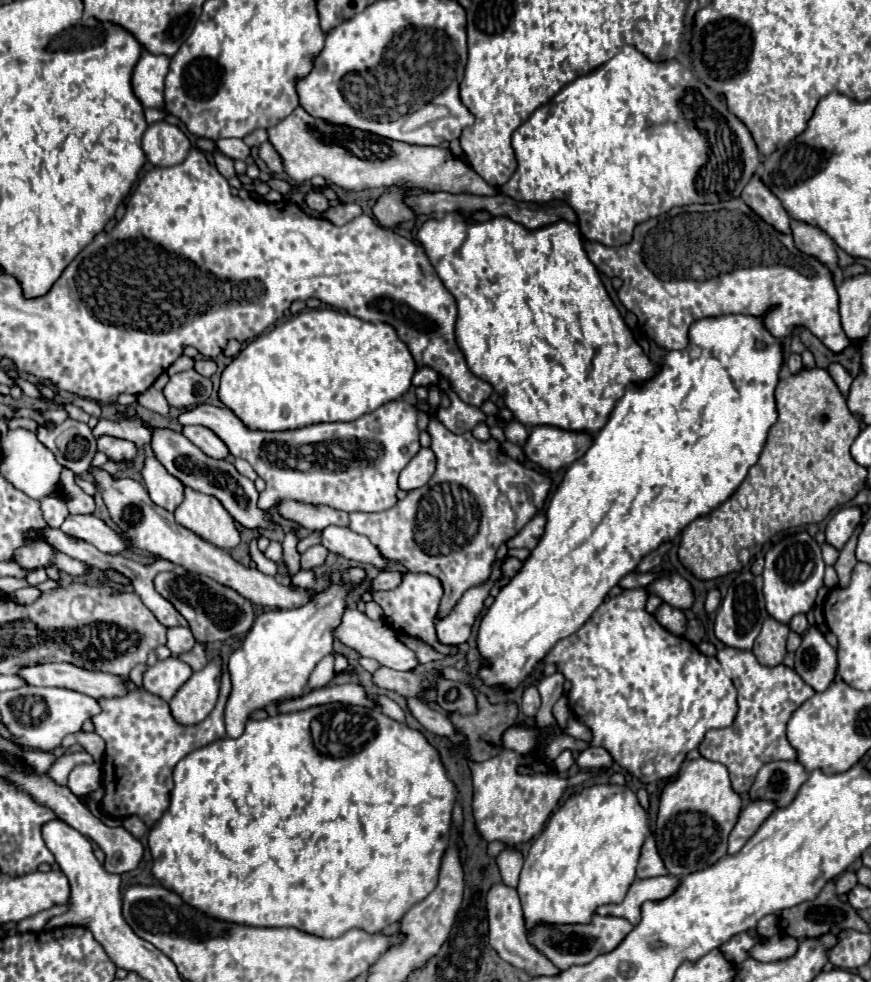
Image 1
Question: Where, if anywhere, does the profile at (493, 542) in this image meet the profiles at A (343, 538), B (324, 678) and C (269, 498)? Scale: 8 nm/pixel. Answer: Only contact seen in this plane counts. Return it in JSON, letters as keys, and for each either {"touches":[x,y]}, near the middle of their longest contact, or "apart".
{"A":{"touches":[369,541]},"B":"apart","C":{"touches":[374,512]}}

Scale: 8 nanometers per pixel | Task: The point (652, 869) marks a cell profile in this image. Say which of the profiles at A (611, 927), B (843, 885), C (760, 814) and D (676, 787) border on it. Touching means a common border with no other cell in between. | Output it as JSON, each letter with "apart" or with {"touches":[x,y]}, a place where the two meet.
{"A":"apart","B":"apart","C":"apart","D":{"touches":[659,854]}}

